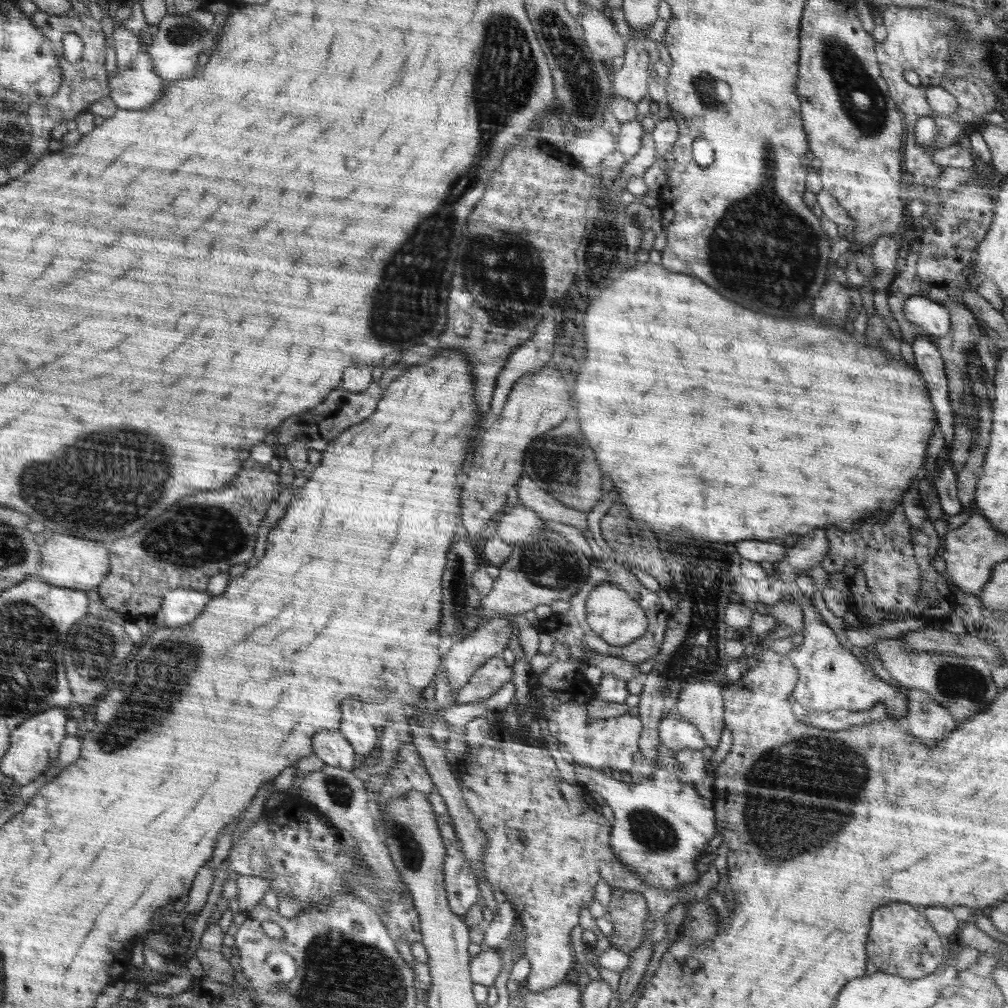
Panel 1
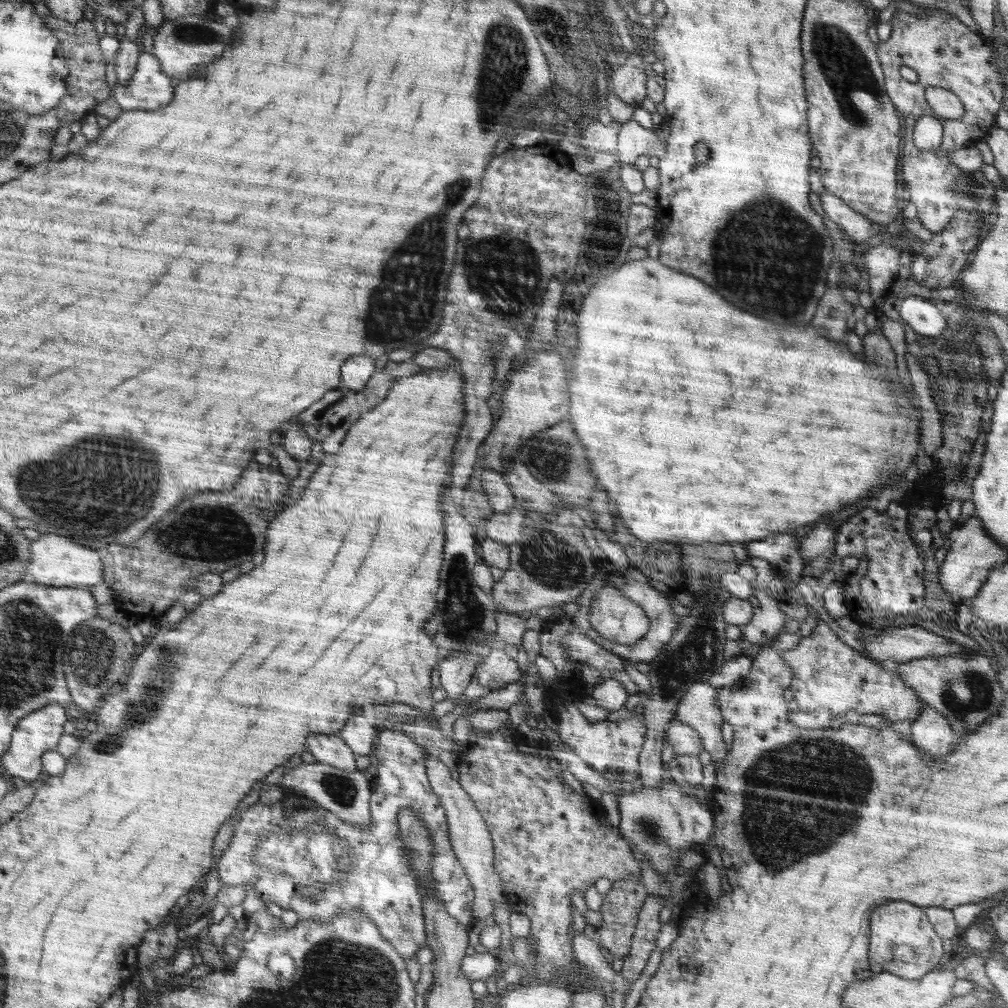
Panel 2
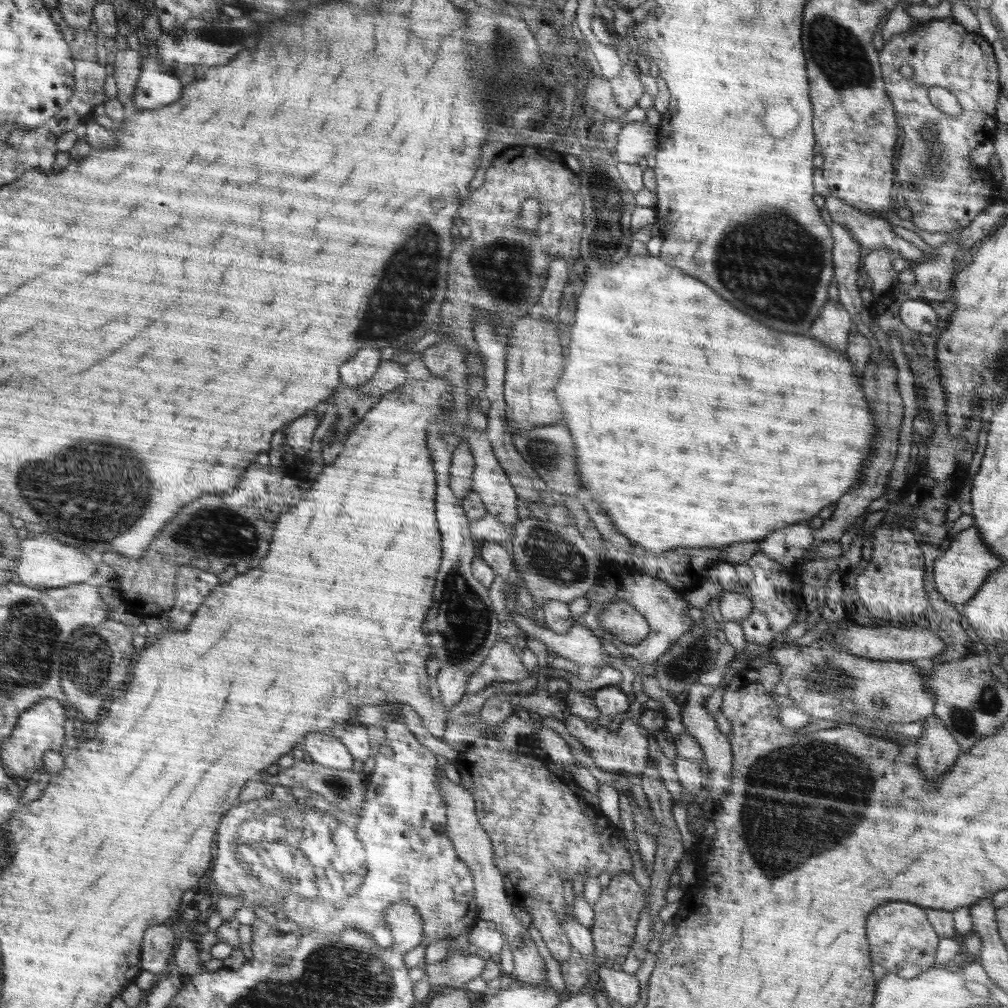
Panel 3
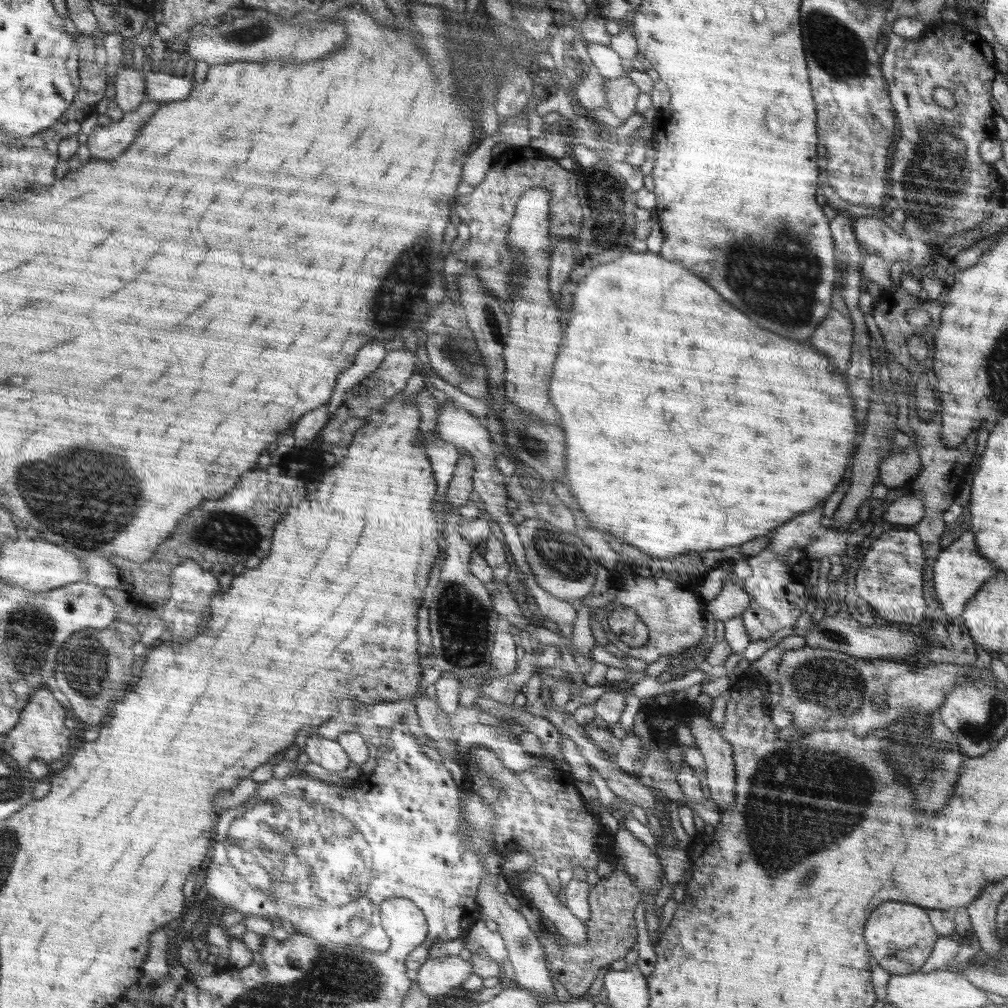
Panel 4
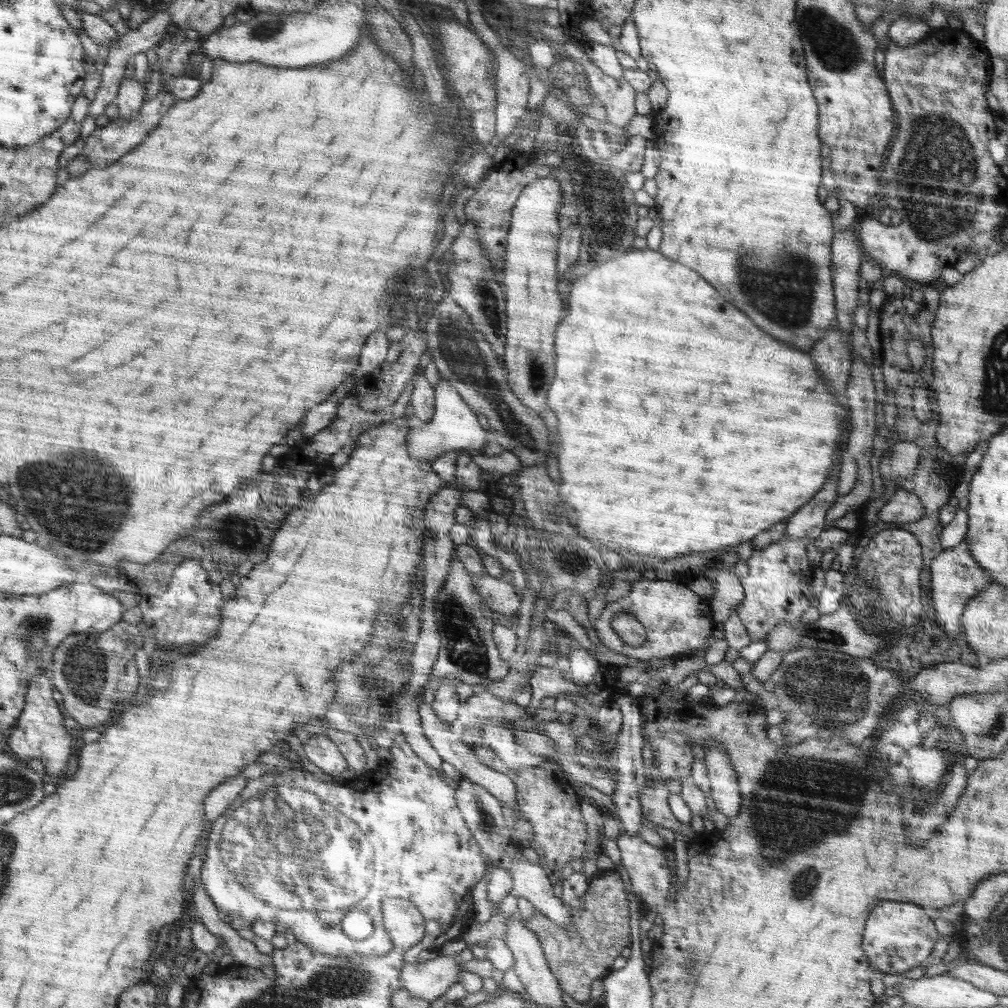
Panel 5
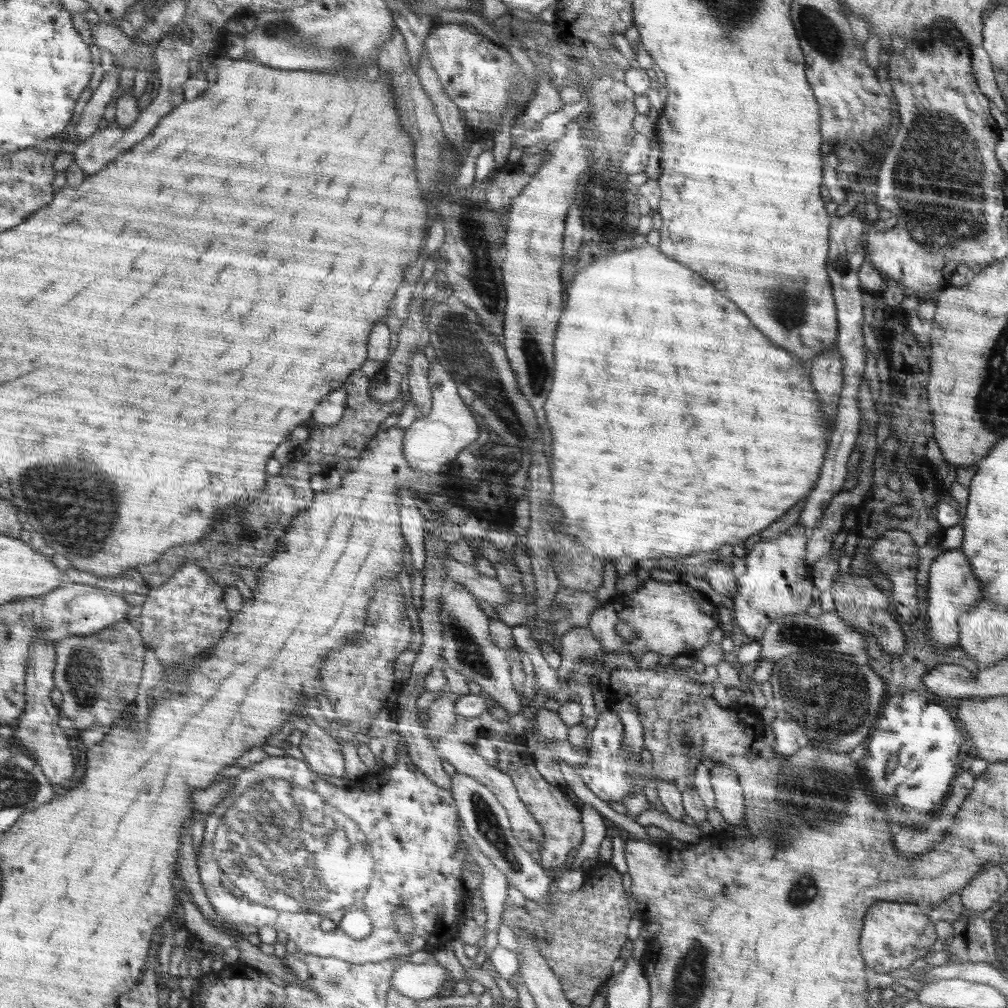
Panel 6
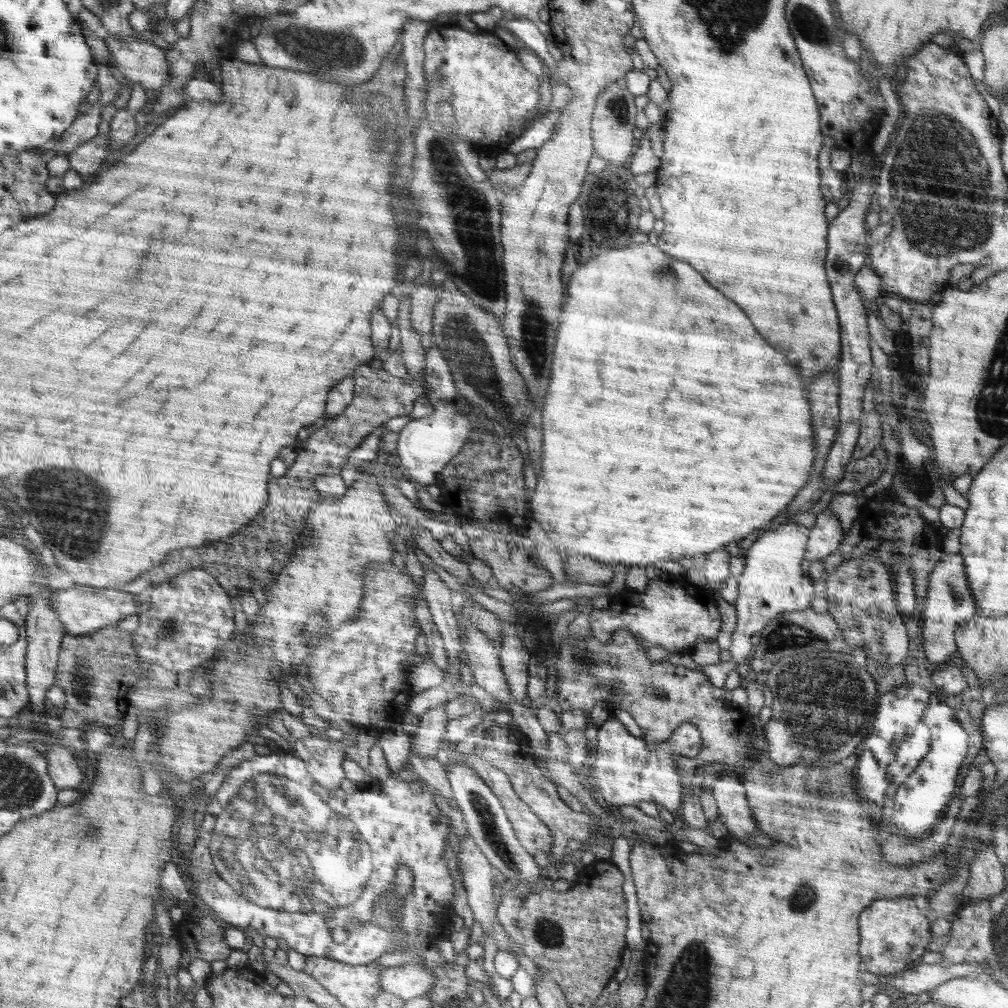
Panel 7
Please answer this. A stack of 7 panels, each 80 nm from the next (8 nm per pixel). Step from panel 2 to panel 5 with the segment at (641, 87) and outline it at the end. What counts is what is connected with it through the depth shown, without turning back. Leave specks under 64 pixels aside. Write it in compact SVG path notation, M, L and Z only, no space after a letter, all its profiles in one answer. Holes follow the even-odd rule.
M570 40L562 42L558 48L560 54L573 62L580 62L586 71L587 86L597 101L593 119L601 125L616 128L622 134L622 130L637 113L634 112L635 87L624 78L611 78L603 74L588 55Z

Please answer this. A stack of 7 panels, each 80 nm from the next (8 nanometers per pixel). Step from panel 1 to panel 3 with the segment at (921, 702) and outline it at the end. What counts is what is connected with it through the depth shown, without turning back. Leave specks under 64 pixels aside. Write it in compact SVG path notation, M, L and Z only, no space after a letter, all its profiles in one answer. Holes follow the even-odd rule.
M927 717L921 727L921 735L914 738L918 743L916 760L924 776L936 780L954 764L960 746L938 717Z

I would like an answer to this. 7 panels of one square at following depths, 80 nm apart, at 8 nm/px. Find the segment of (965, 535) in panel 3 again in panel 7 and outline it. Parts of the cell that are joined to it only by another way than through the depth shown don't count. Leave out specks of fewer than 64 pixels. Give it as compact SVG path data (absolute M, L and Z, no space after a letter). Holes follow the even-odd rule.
M958 554L944 555L929 576L927 590L928 600L919 614L922 626L923 647L927 659L934 666L946 662L957 651L955 632L964 622L968 622L977 614L976 601L969 588L967 574L962 556Z

